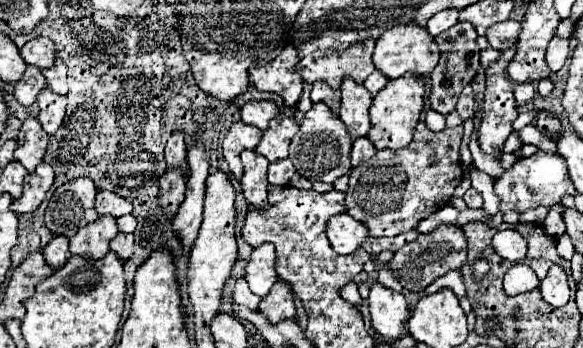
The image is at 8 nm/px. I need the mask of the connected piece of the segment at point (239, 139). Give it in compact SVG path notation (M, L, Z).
M236 122L232 124L230 132L226 134L224 142L222 142L222 150L224 150L224 158L230 166L230 172L234 174L236 180L242 178L242 162L240 162L240 152L242 150L254 150L258 146L262 138L262 132L256 126L248 126L244 122Z

